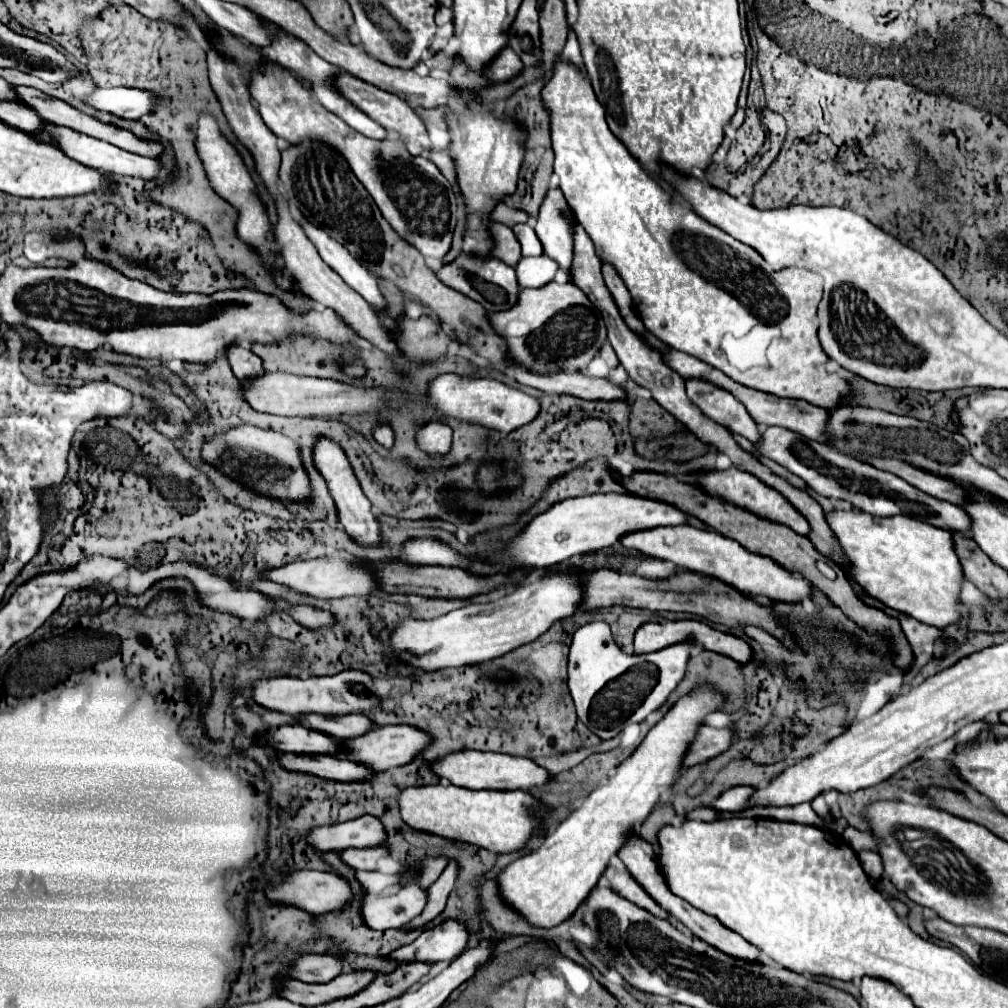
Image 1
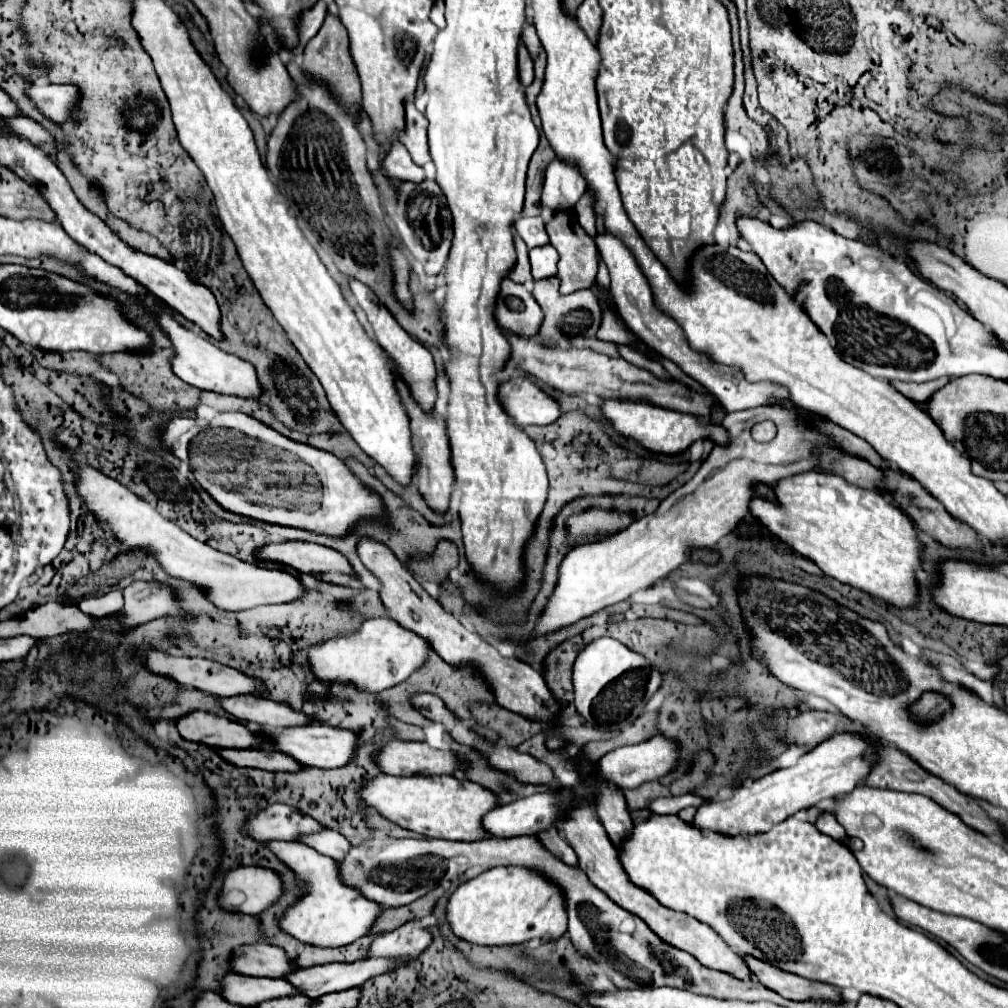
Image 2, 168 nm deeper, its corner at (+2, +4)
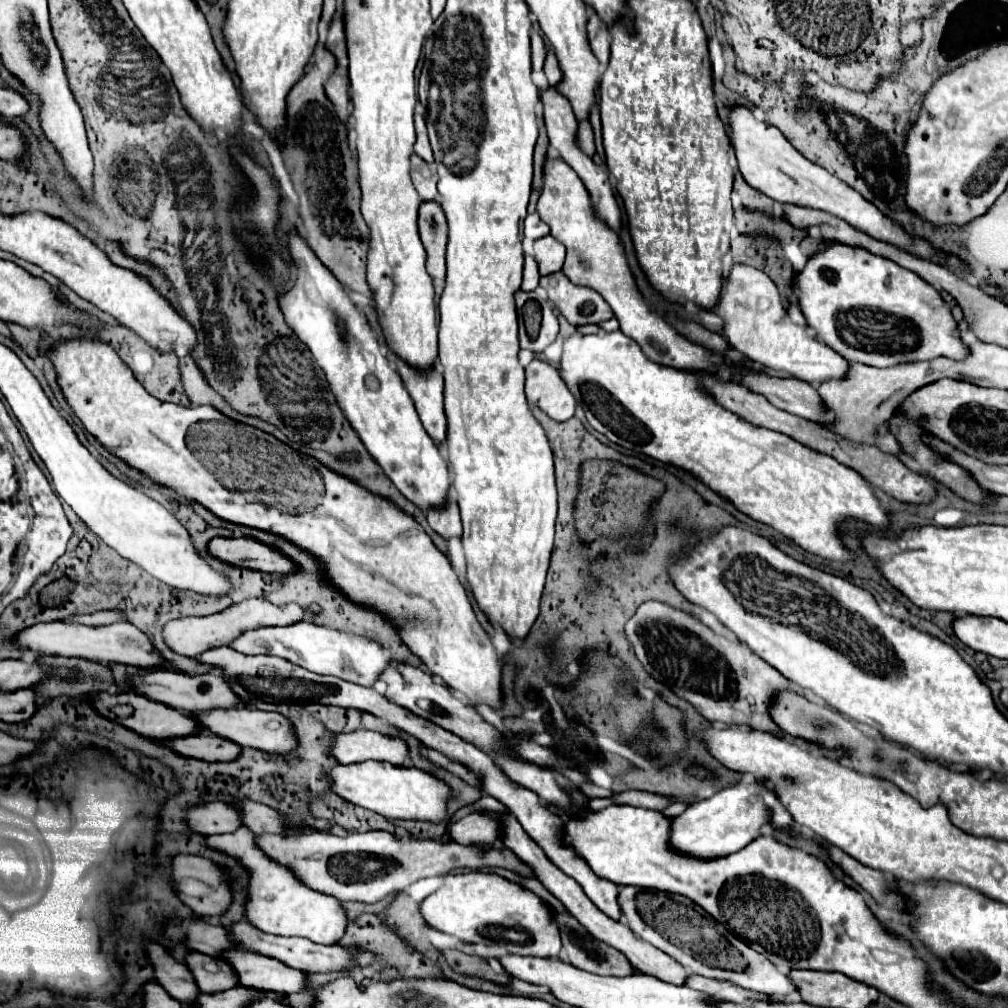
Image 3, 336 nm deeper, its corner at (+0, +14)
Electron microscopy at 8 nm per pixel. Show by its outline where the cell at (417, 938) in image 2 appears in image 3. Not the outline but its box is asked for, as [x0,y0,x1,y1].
[230,923,378,973]

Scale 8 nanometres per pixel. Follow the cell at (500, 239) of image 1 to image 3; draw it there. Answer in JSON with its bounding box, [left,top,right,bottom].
[522,253,540,291]

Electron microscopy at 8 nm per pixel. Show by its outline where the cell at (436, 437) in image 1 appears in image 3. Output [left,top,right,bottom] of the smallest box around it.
[428,499,462,539]

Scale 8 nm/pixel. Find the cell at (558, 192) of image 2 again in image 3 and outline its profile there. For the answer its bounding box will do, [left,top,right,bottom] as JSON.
[576,121,594,157]

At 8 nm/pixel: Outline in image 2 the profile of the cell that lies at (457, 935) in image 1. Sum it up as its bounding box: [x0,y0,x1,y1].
[284,959,406,999]

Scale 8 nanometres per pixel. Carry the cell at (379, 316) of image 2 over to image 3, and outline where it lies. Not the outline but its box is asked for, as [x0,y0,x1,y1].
[386,347,446,443]

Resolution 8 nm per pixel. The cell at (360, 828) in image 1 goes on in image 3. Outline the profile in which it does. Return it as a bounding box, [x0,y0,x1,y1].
[188,803,244,835]

